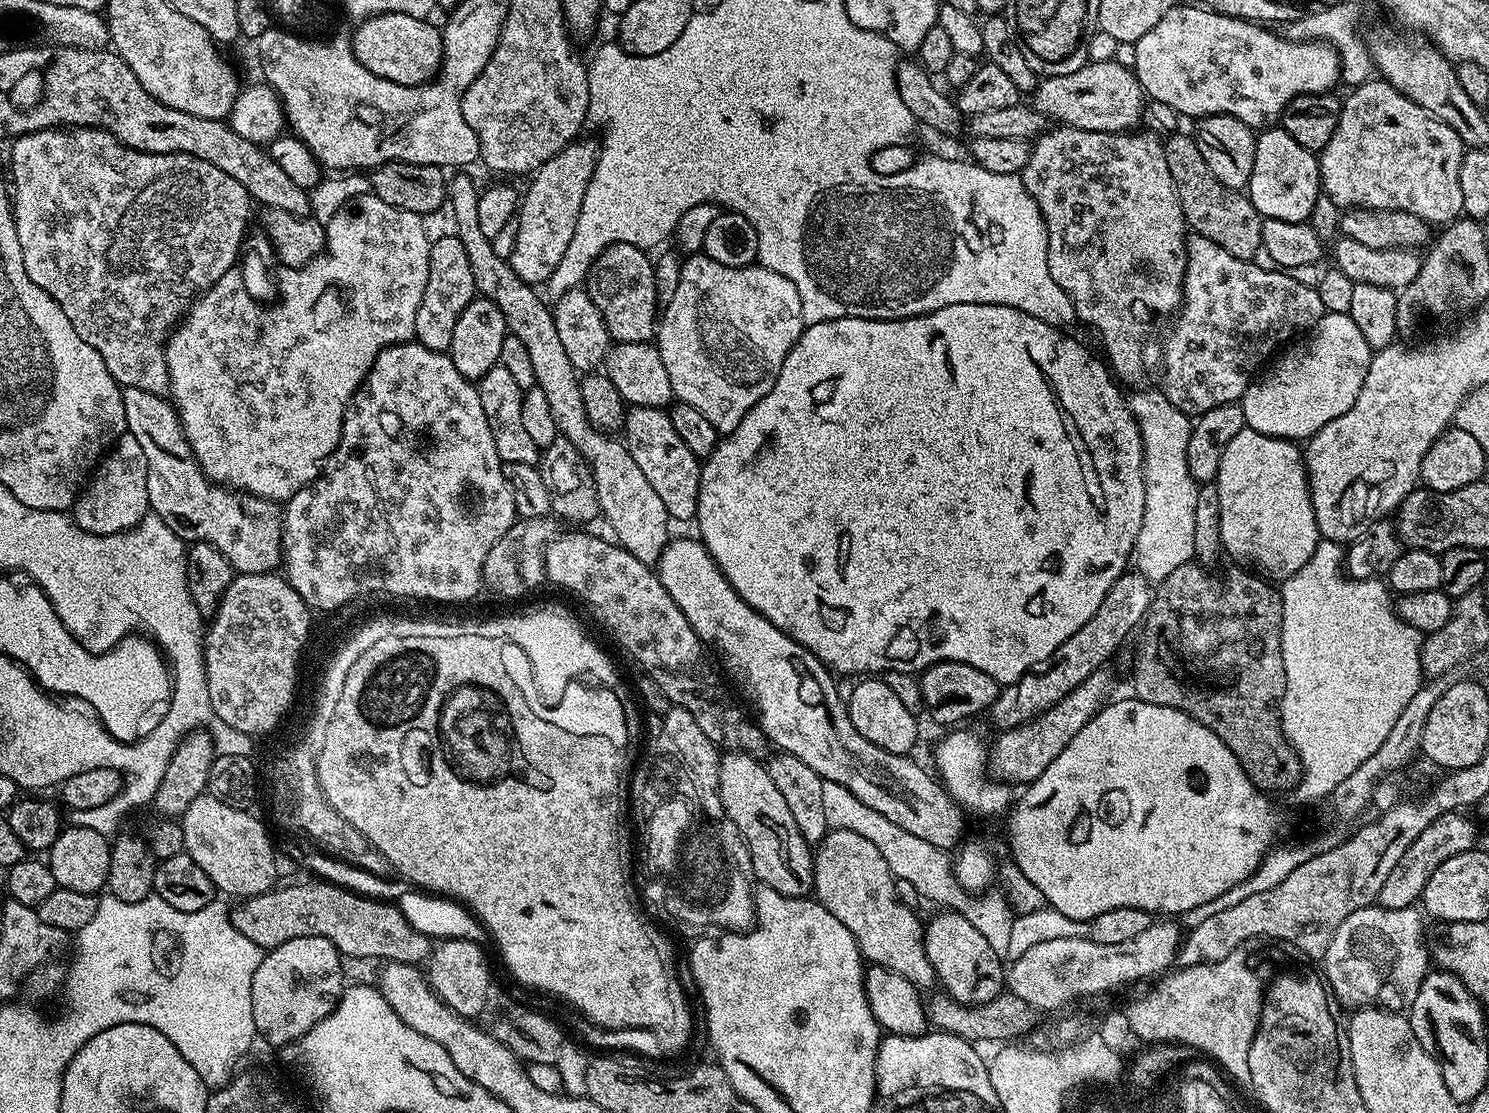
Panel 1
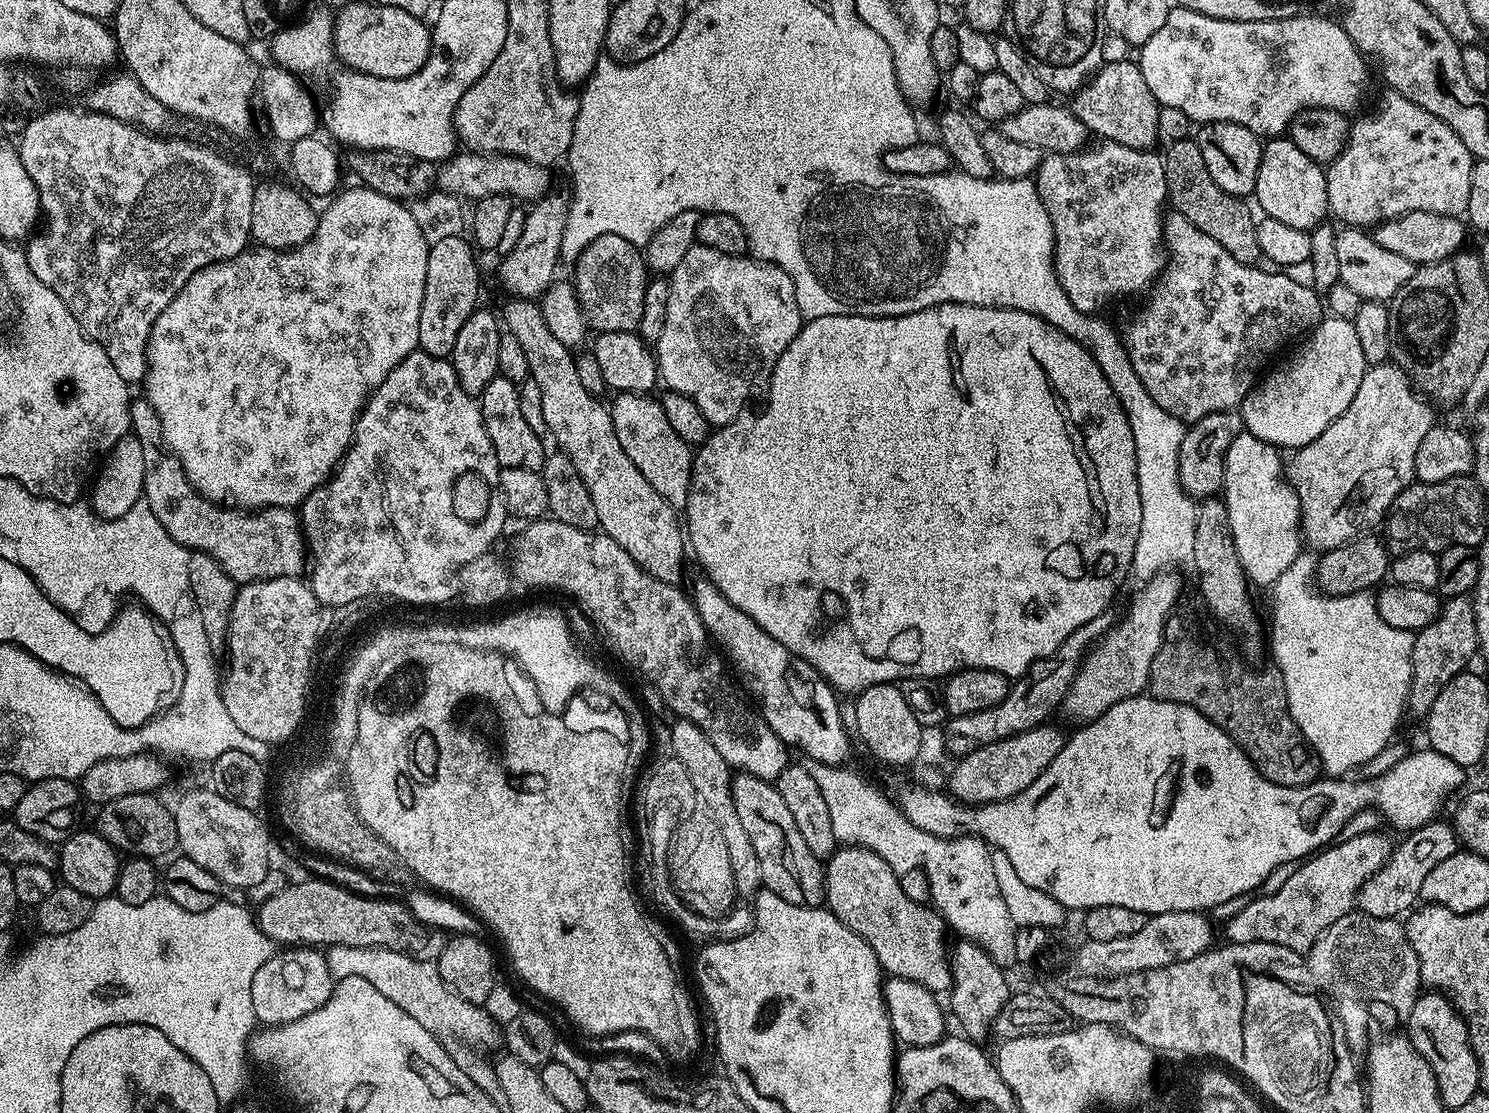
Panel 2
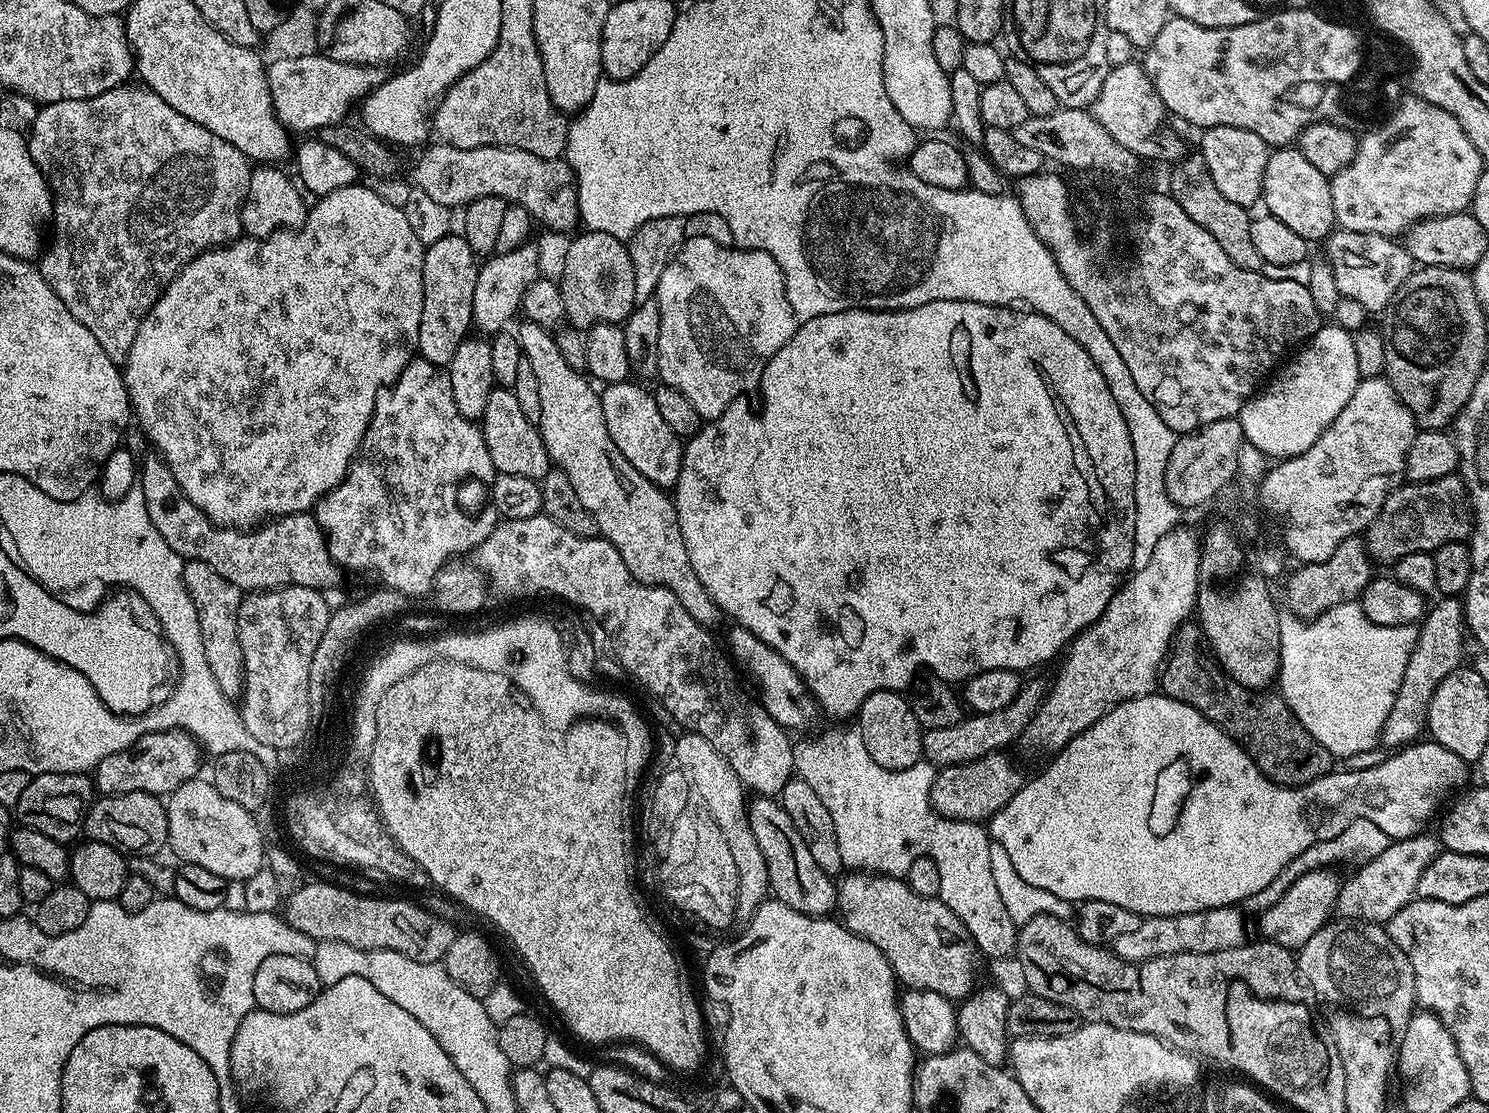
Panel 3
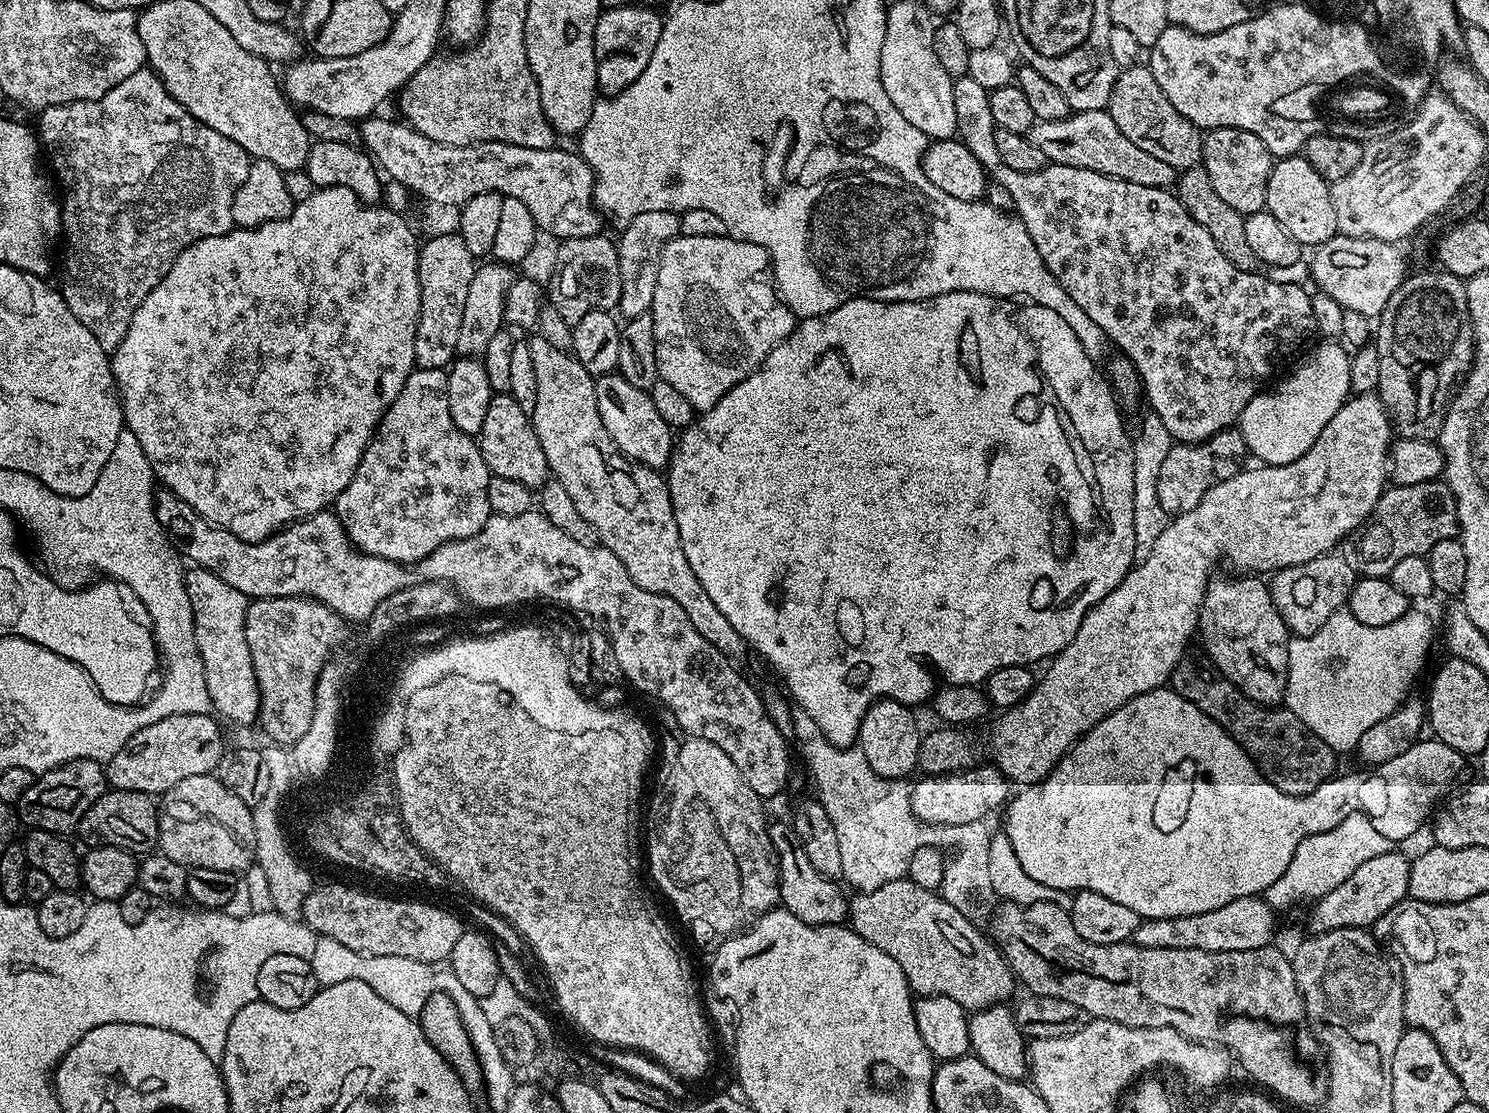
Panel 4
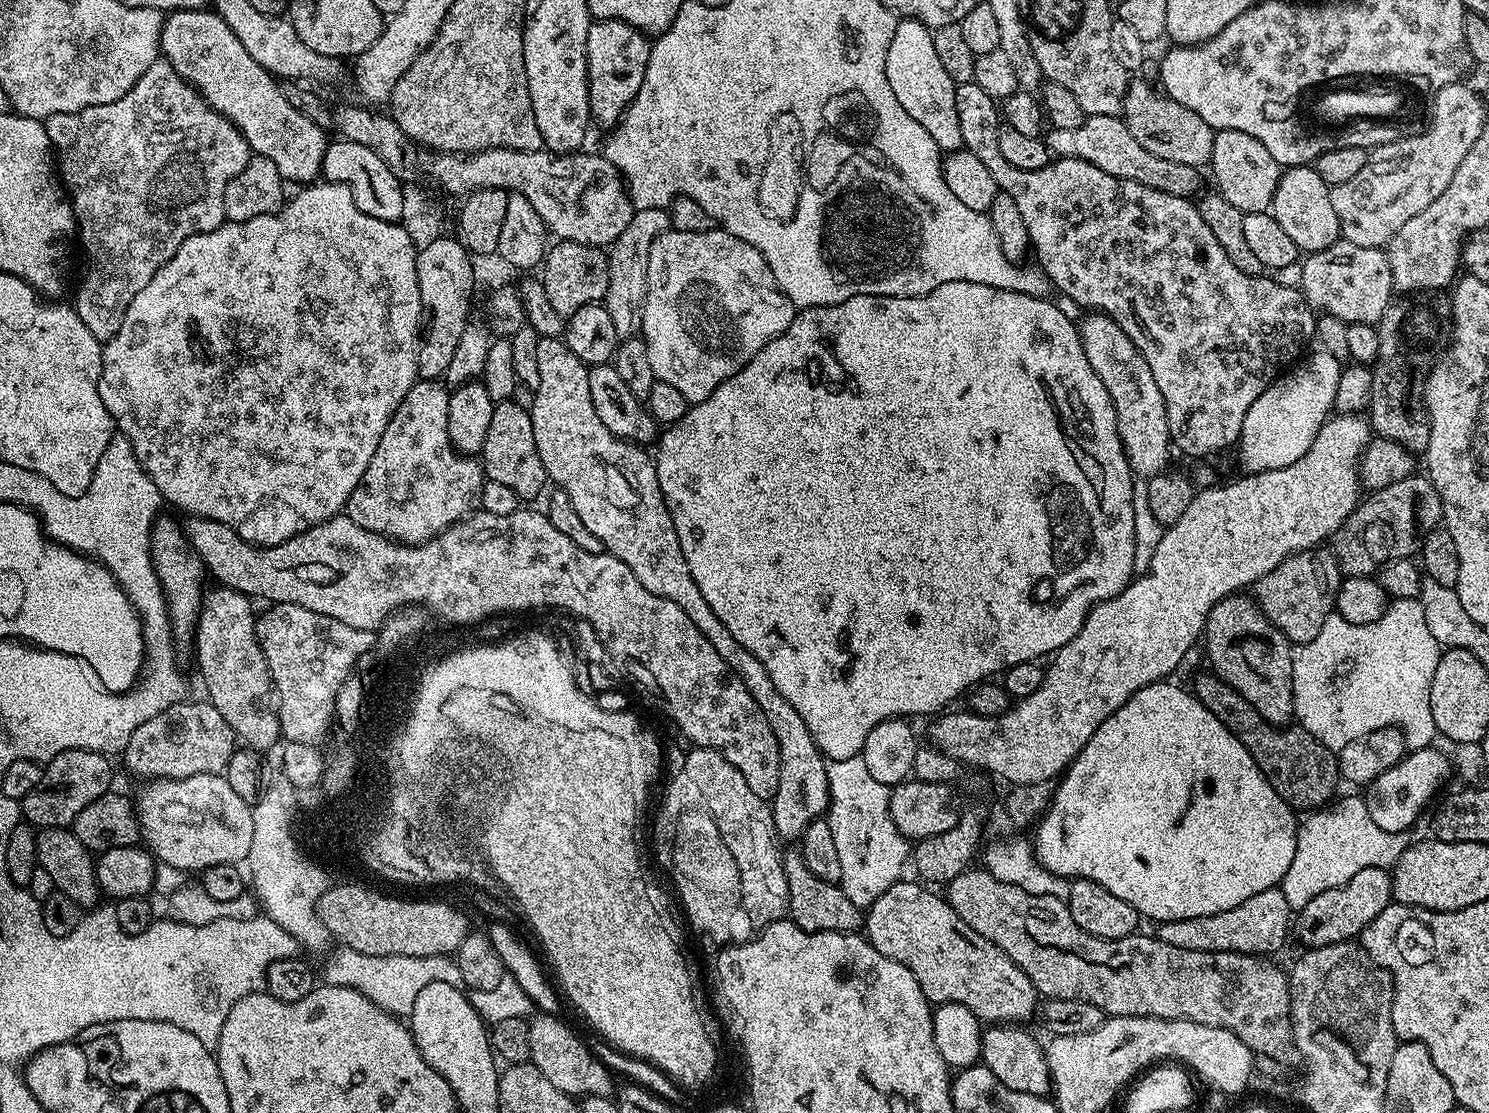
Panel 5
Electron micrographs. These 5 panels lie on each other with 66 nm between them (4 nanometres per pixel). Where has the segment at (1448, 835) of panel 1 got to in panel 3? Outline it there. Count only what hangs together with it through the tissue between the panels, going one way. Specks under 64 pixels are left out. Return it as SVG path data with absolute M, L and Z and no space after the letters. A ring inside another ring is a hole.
M1428 835L1391 841L1388 848L1364 862L1349 880L1341 883L1335 915L1345 920L1365 920L1371 924L1387 925L1388 920L1402 910L1402 906L1417 899L1418 878L1422 878L1422 870L1426 870L1426 866L1430 866L1430 862L1434 862L1434 858L1442 851L1439 839L1435 835Z

